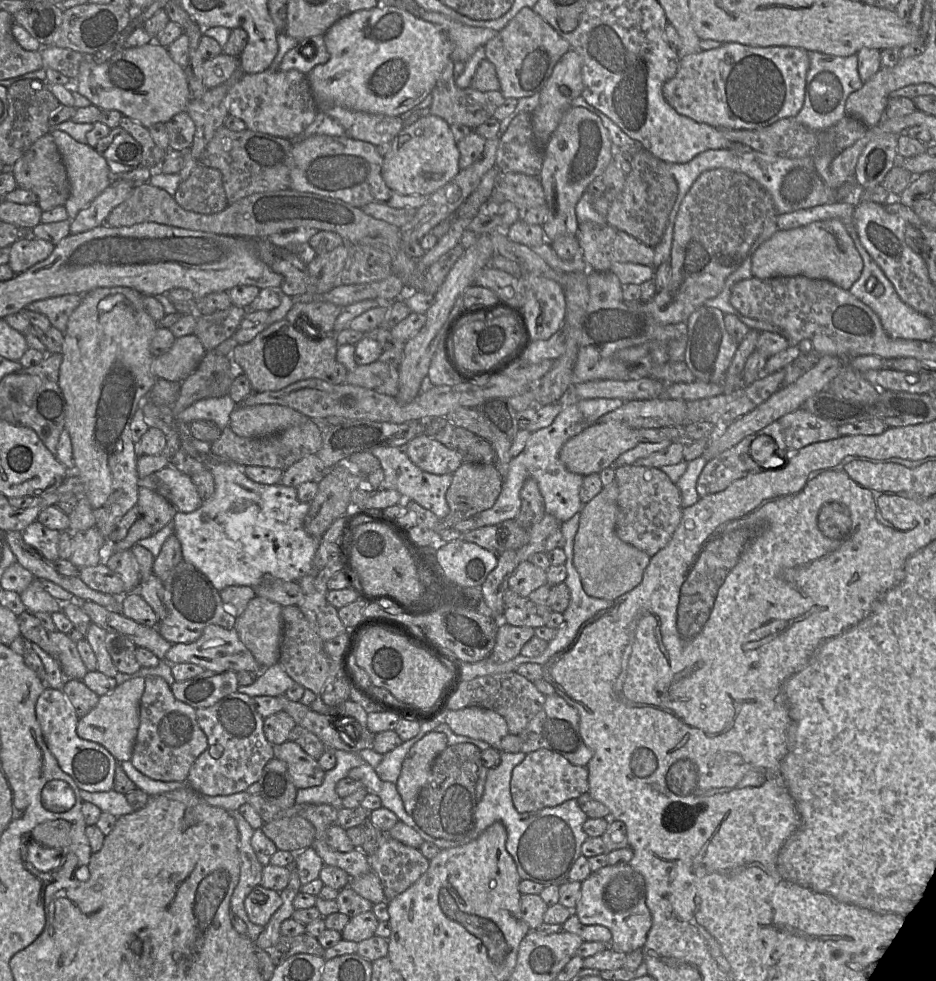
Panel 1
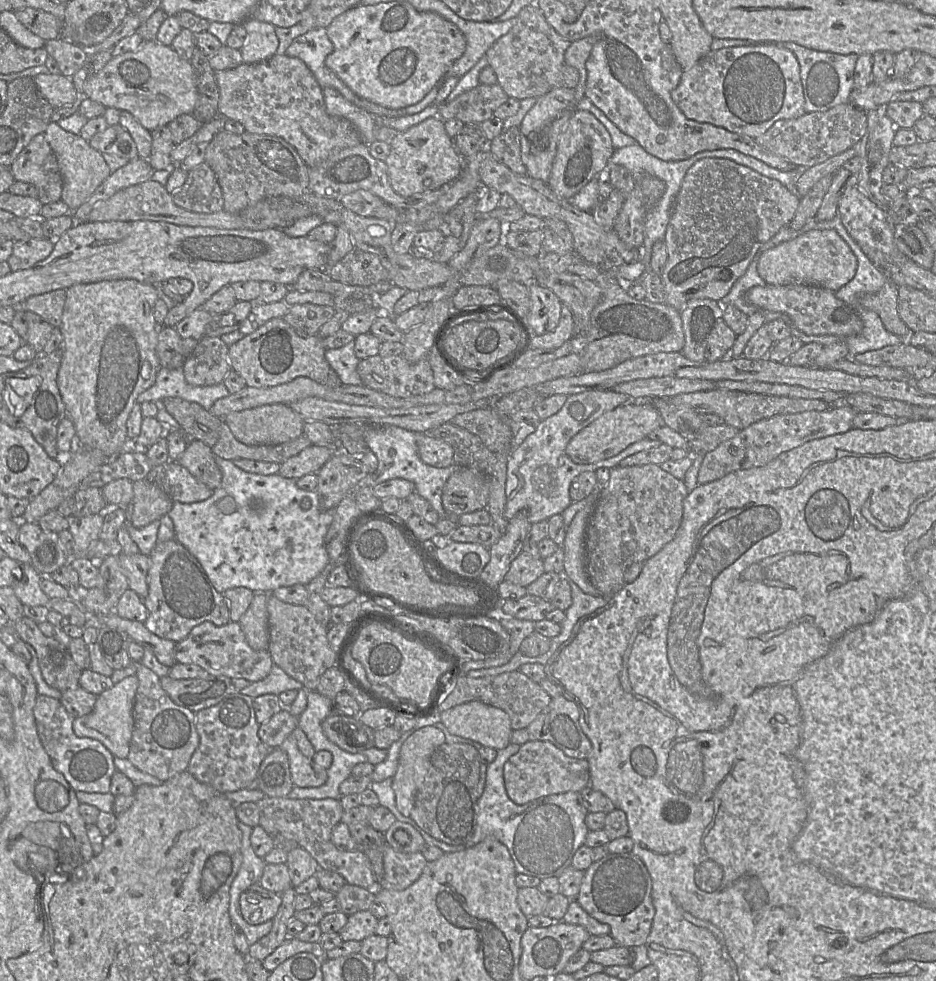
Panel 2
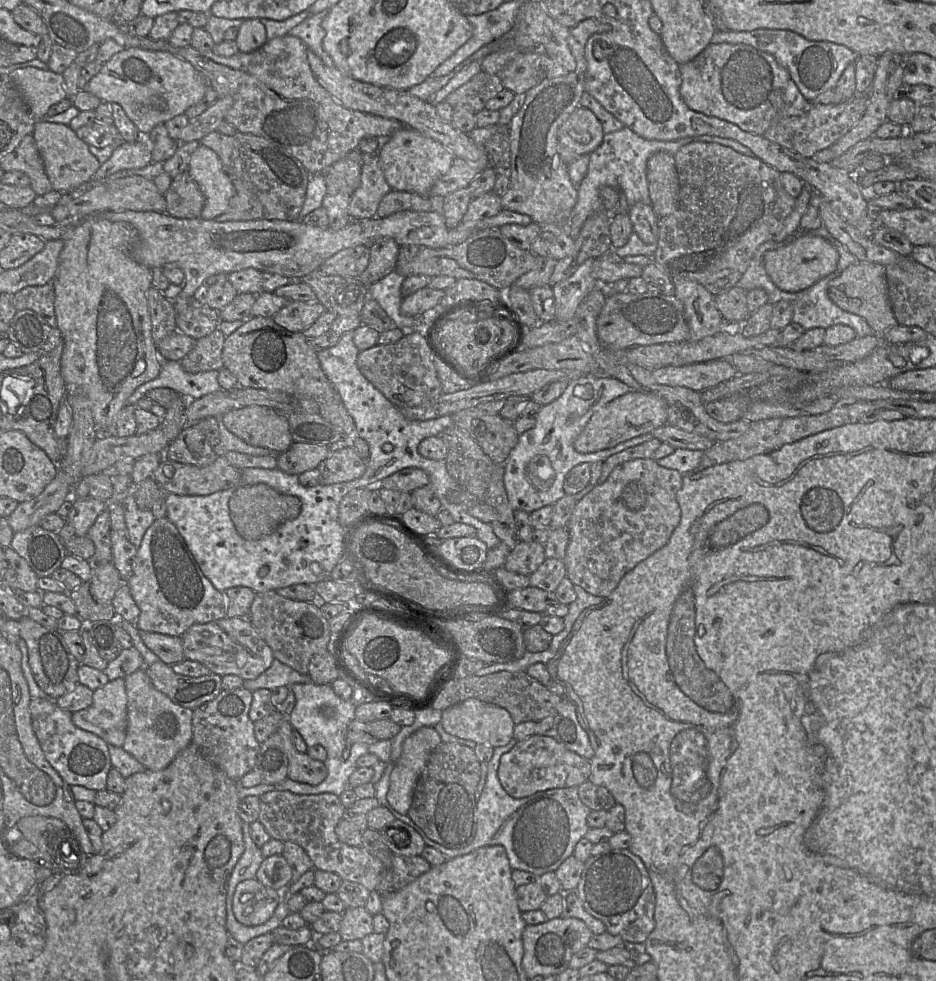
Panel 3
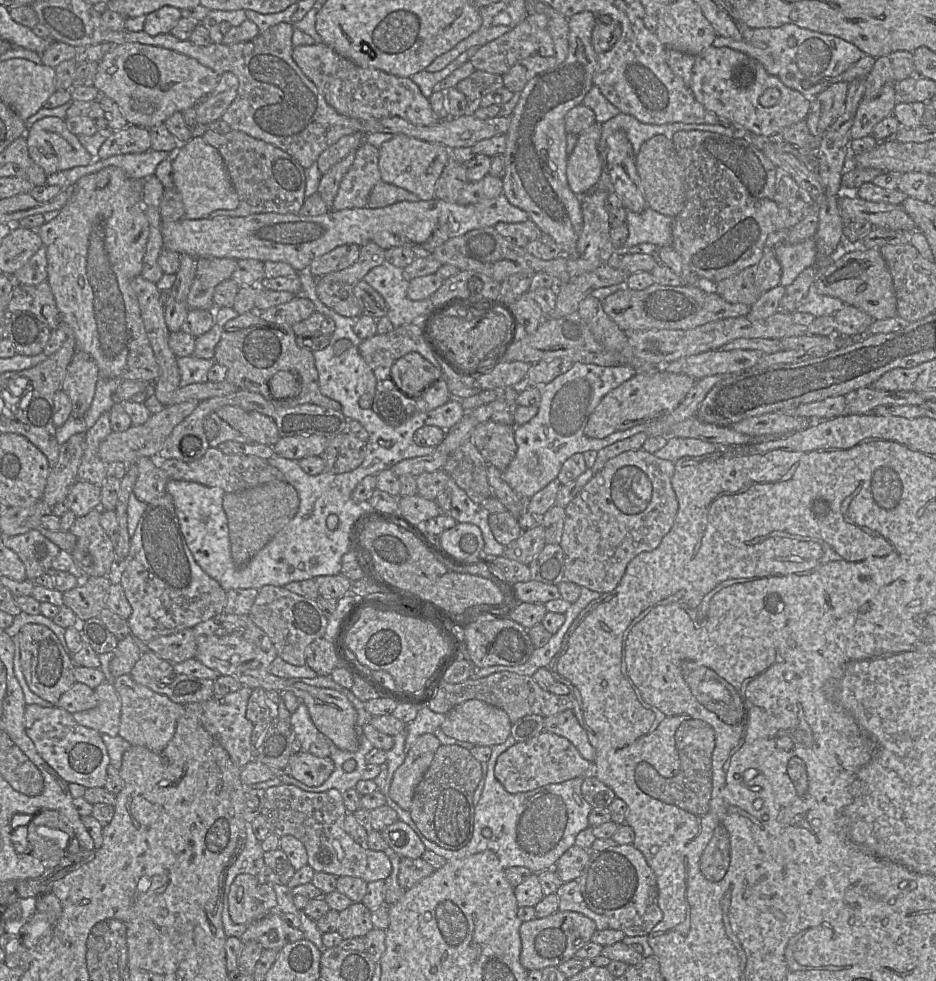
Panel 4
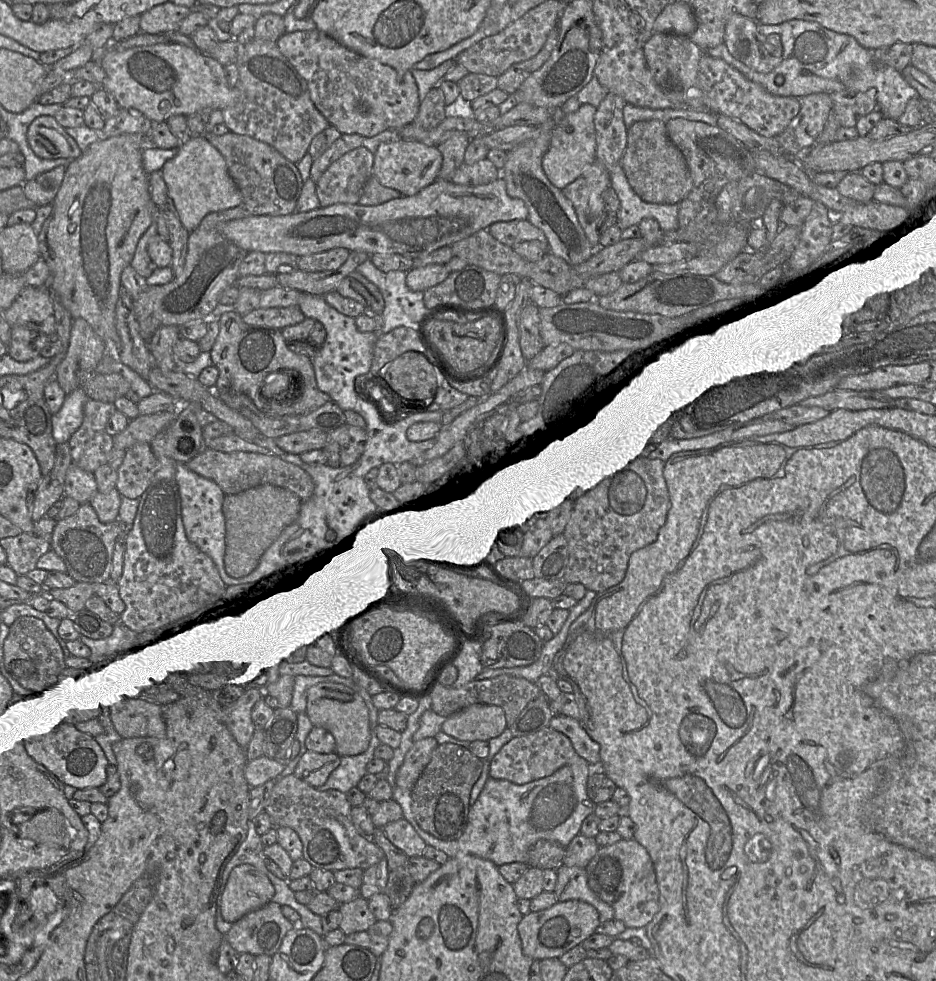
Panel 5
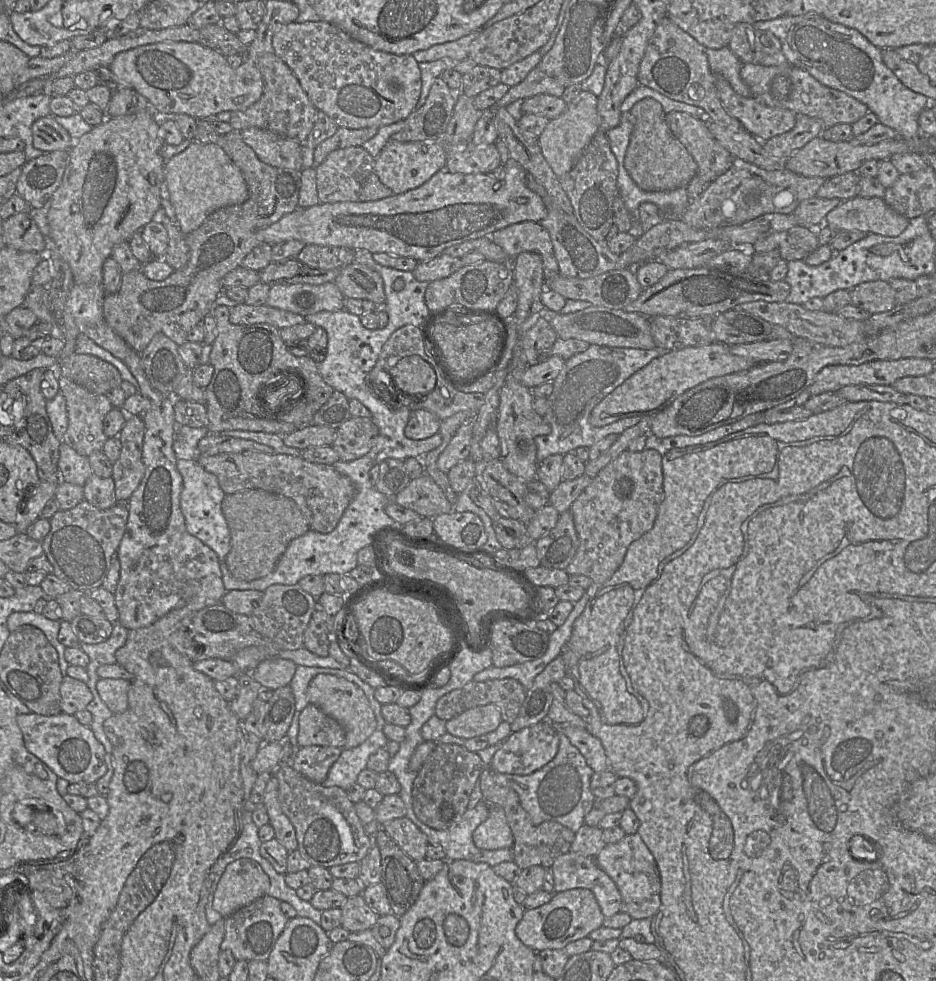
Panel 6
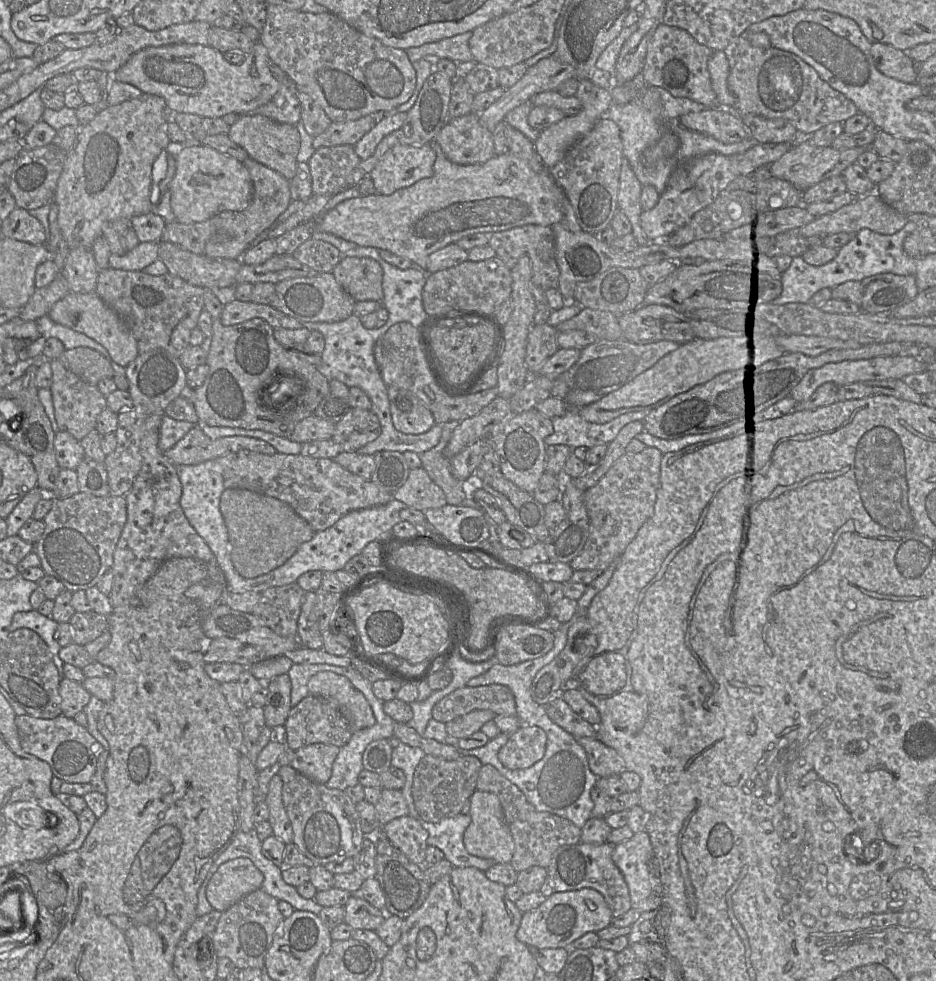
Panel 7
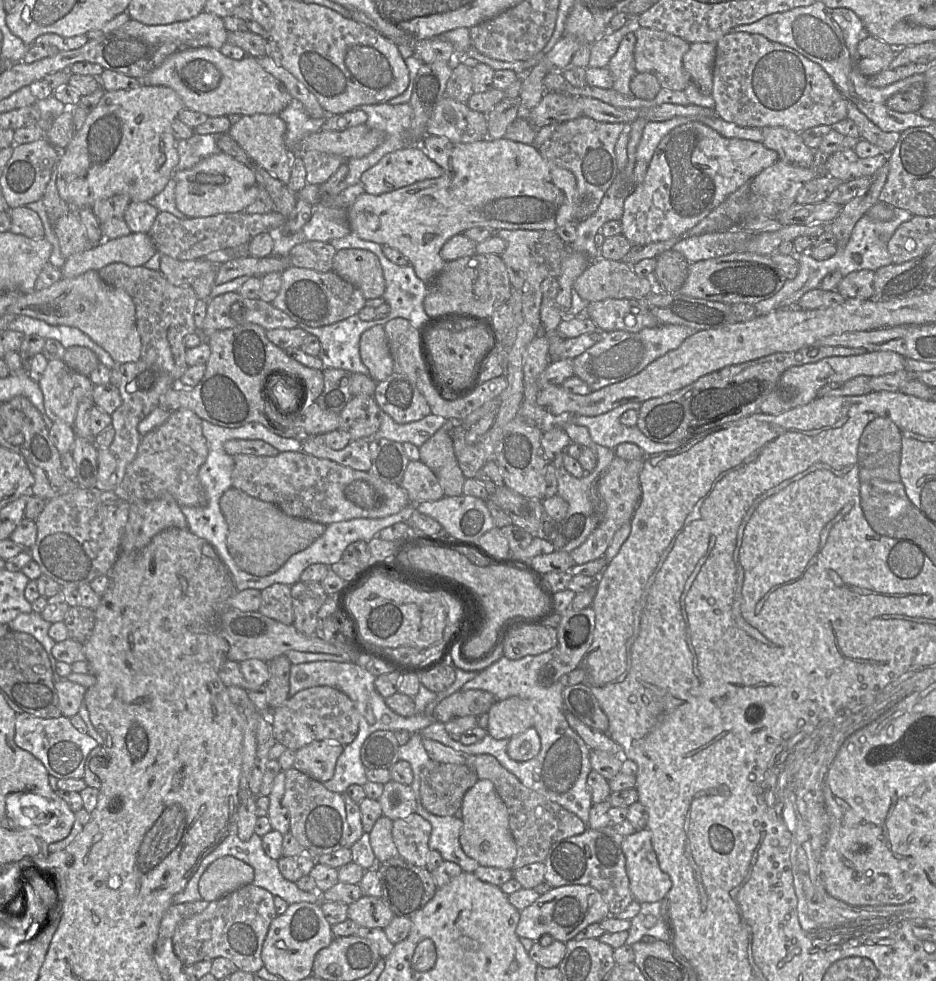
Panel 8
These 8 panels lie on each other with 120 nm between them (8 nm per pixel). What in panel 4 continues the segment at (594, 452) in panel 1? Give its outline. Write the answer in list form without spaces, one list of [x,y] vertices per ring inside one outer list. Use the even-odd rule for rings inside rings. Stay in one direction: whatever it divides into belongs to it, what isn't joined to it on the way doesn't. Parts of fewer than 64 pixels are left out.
[[[662,368],[654,374],[635,374],[601,399],[588,419],[585,434],[590,438],[602,439],[634,426],[648,426],[672,413],[696,381],[691,376],[670,373]]]

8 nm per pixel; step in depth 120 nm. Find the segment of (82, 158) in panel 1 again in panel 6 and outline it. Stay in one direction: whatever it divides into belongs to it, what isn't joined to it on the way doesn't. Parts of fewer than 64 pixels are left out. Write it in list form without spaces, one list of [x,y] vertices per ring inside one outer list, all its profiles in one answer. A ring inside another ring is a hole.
[[[48,115],[37,119],[32,124],[33,146],[44,152],[57,150],[70,150],[74,140],[55,120],[54,116]]]

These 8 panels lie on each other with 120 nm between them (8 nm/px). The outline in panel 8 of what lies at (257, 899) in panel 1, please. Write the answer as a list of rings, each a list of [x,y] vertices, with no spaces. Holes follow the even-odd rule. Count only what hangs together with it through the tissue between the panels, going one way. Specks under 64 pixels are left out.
[[[224,856],[204,871],[198,882],[201,898],[212,902],[251,884],[254,879],[254,870],[247,863],[233,856]]]

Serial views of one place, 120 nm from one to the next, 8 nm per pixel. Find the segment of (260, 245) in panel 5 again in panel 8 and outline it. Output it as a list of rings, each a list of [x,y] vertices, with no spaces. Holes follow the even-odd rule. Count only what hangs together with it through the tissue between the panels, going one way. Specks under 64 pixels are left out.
[[[426,135],[421,141],[421,147],[426,155],[443,169],[443,174],[440,177],[418,181],[389,193],[372,195],[364,192],[348,207],[347,216],[352,233],[355,233],[363,240],[397,249],[408,259],[418,278],[426,284],[430,284],[446,264],[446,261],[440,255],[443,245],[454,235],[463,233],[467,229],[485,227],[495,230],[547,230],[555,232],[559,226],[567,222],[575,222],[574,197],[576,194],[576,178],[574,174],[543,158],[534,144],[524,144],[504,137],[497,140],[485,138],[472,143],[454,143],[443,136]]]

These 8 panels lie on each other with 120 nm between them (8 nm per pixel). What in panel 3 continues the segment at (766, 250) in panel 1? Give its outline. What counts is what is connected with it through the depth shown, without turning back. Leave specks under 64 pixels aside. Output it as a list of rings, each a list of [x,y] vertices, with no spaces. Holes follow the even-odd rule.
[[[802,234],[787,245],[768,251],[763,256],[765,270],[772,282],[786,292],[799,292],[817,283],[819,280],[834,275],[838,268],[837,249],[826,239]]]

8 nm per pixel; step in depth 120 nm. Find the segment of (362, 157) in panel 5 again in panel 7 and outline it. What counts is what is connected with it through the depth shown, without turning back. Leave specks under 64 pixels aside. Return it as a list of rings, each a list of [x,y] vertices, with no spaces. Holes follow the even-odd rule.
[[[351,145],[321,147],[308,161],[314,195],[334,196],[348,189],[347,178],[361,159]]]

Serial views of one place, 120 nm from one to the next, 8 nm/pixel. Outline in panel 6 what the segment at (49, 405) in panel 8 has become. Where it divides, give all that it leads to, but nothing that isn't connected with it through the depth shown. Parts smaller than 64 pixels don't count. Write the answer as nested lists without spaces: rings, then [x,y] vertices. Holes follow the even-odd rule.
[[[60,374],[58,376],[59,390],[65,397],[68,417],[68,426],[62,441],[78,454],[88,457],[94,451],[103,449],[108,438],[103,432],[103,419],[113,406],[105,394],[92,393],[68,378]]]

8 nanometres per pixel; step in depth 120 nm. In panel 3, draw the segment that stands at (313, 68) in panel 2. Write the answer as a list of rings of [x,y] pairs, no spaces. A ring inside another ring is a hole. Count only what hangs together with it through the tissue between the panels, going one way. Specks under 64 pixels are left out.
[[[328,11],[311,15],[299,25],[292,28],[288,34],[298,37],[307,47],[307,49],[314,52],[328,67],[335,67],[333,59],[323,48],[323,39],[325,37],[325,30],[321,24]]]

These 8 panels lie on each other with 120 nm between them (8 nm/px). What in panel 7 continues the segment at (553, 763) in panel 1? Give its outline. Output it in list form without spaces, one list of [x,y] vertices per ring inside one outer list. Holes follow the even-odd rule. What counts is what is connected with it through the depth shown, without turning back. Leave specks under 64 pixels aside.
[[[521,725],[500,748],[498,758],[508,769],[526,769],[543,758],[546,743],[547,734],[542,728]]]

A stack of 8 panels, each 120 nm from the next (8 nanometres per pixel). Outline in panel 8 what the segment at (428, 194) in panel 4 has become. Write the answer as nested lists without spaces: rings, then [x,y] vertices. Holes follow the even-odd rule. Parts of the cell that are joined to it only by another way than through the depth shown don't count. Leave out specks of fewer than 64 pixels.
[[[408,145],[384,155],[374,166],[362,174],[360,183],[368,194],[383,194],[418,181],[438,178],[442,174],[443,169],[426,155],[420,145]]]

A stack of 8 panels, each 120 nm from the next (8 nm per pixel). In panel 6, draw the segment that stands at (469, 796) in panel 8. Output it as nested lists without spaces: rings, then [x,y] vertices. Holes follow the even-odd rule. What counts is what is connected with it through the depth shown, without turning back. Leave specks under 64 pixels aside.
[[[489,805],[489,815],[474,830],[472,839],[475,846],[482,850],[512,848],[513,833],[501,806]]]

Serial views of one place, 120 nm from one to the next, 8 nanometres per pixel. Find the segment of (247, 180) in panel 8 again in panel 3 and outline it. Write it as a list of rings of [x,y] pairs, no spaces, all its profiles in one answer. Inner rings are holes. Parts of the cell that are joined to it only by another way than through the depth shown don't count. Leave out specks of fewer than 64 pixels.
[[[200,144],[191,155],[187,171],[197,182],[206,199],[200,217],[214,220],[224,213],[235,194],[235,187],[223,170],[217,153]]]

